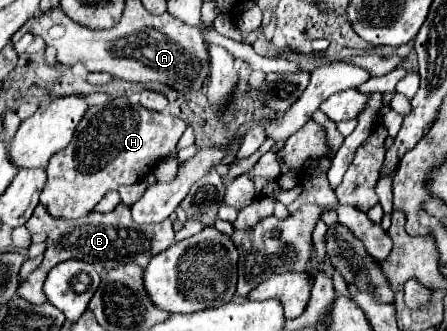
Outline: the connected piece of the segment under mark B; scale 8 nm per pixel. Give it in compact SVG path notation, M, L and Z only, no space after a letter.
M122 202L112 212L92 212L84 218L78 218L78 220L54 218L43 205L39 204L24 226L30 234L36 234L36 232L46 232L48 234L44 260L30 274L30 278L24 284L20 284L20 288L18 288L18 294L24 300L28 300L30 304L48 302L48 298L42 290L44 280L46 280L50 268L64 262L64 260L70 260L70 258L88 260L88 262L98 264L106 270L112 270L120 264L130 264L130 262L138 264L140 268L146 268L152 256L164 252L166 248L170 248L174 244L174 230L172 230L170 220L164 220L164 222L158 222L158 224L136 224L130 216L130 208Z

